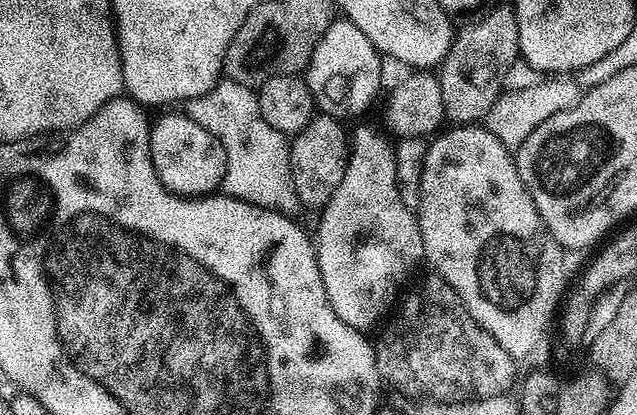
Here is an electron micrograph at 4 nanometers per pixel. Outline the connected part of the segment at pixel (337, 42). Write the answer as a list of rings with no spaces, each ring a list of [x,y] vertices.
[[[344,19],[334,20],[329,30],[319,39],[303,77],[313,96],[314,106],[324,116],[346,119],[365,113],[373,105],[381,89],[382,54],[377,52],[371,39]]]

